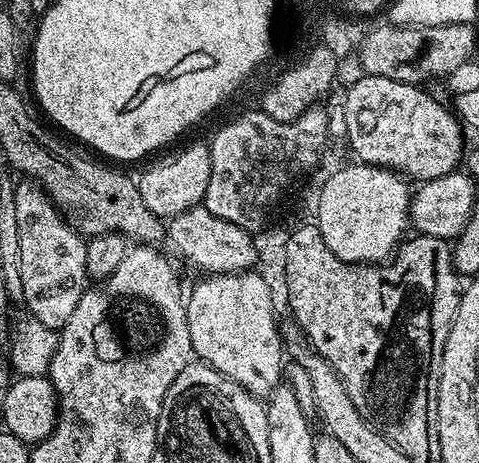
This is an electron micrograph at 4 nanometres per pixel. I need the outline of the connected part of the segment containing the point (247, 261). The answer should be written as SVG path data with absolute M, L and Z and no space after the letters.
M202 205L178 213L166 223L166 239L188 263L201 267L204 273L234 275L237 271L250 271L256 264L256 243L253 232L242 229L222 217L214 217L210 209Z

